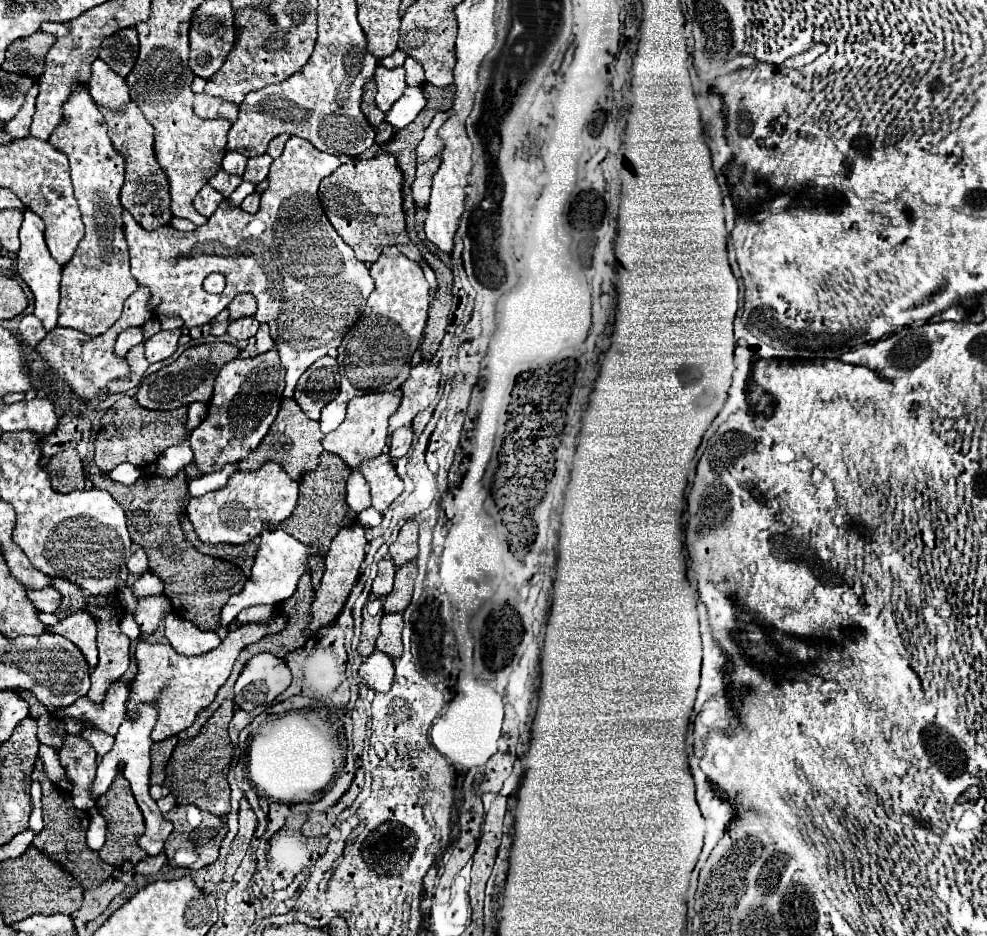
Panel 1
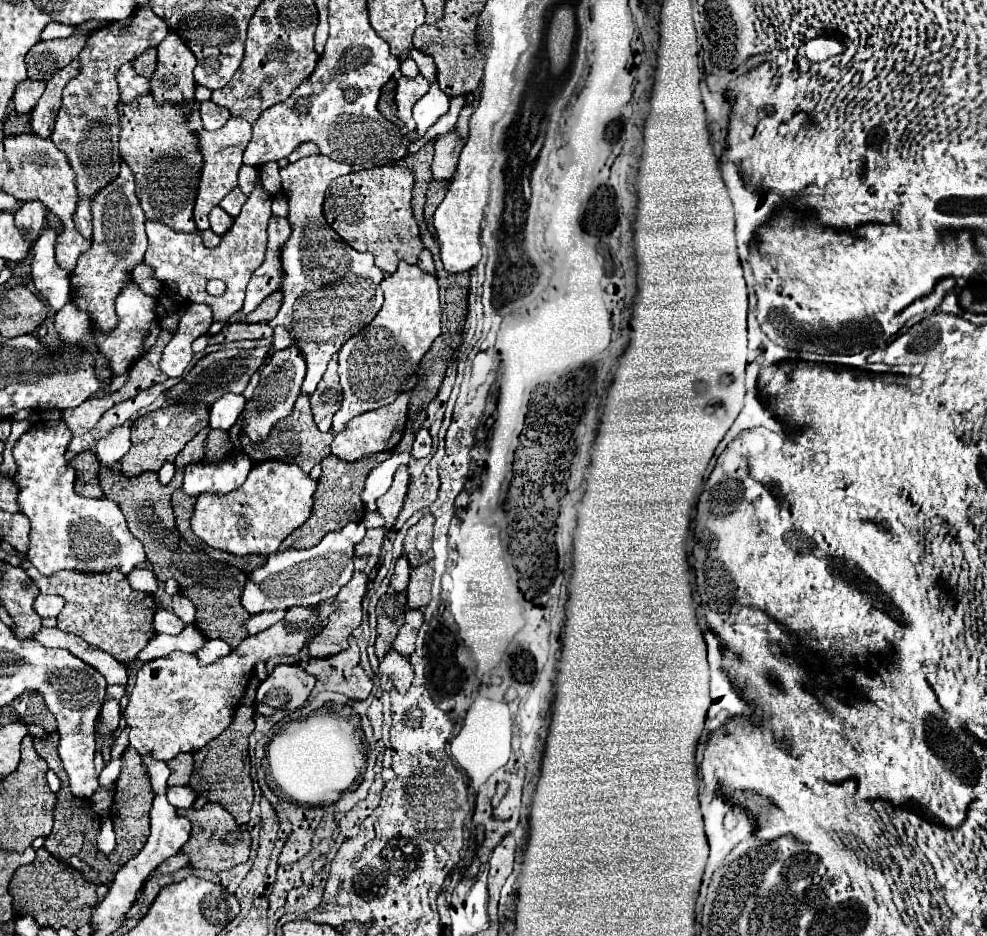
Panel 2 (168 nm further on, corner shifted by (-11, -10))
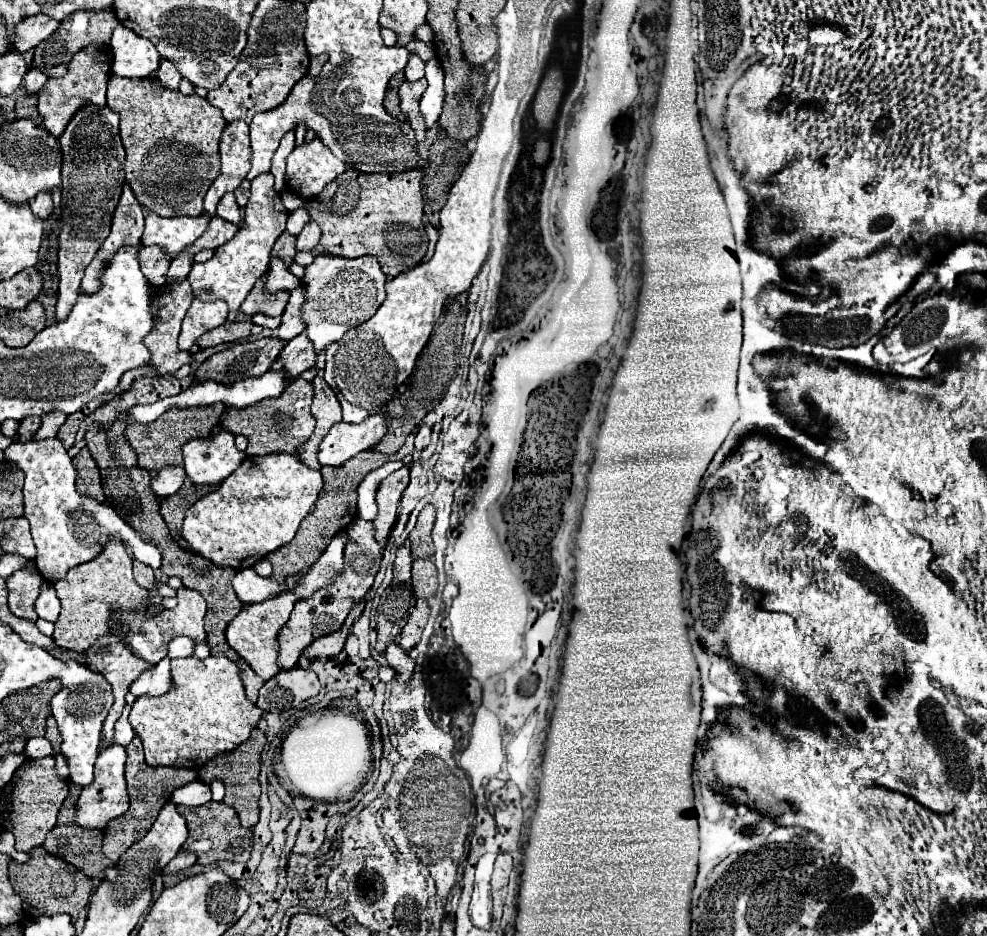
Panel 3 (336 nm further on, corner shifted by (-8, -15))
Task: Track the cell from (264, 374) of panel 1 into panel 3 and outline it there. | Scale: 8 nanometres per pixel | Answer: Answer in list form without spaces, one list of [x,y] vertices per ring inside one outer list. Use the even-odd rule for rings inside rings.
[[[304,331],[296,339],[286,343],[286,347],[280,353],[280,361],[284,365],[286,377],[290,377],[290,379],[296,379],[298,375],[302,375],[304,371],[314,367],[314,363],[316,363],[314,345],[308,341]]]

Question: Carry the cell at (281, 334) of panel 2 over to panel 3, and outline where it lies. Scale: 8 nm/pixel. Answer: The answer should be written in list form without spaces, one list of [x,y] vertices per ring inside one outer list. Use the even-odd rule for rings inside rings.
[[[298,287],[290,299],[288,299],[288,305],[284,309],[284,315],[282,315],[282,323],[276,331],[276,337],[284,343],[288,343],[290,339],[294,339],[296,335],[300,335],[304,331],[304,323],[300,319],[300,305],[304,301],[304,289]]]

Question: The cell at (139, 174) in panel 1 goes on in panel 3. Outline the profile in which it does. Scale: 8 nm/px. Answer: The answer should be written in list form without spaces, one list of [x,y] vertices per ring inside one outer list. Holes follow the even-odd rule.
[[[120,79],[108,81],[108,105],[120,113],[120,137],[126,149],[126,181],[142,207],[160,217],[198,217],[202,213],[202,199],[220,173],[218,139],[226,121],[220,111],[198,95],[182,95],[180,91],[166,89],[158,79]]]

